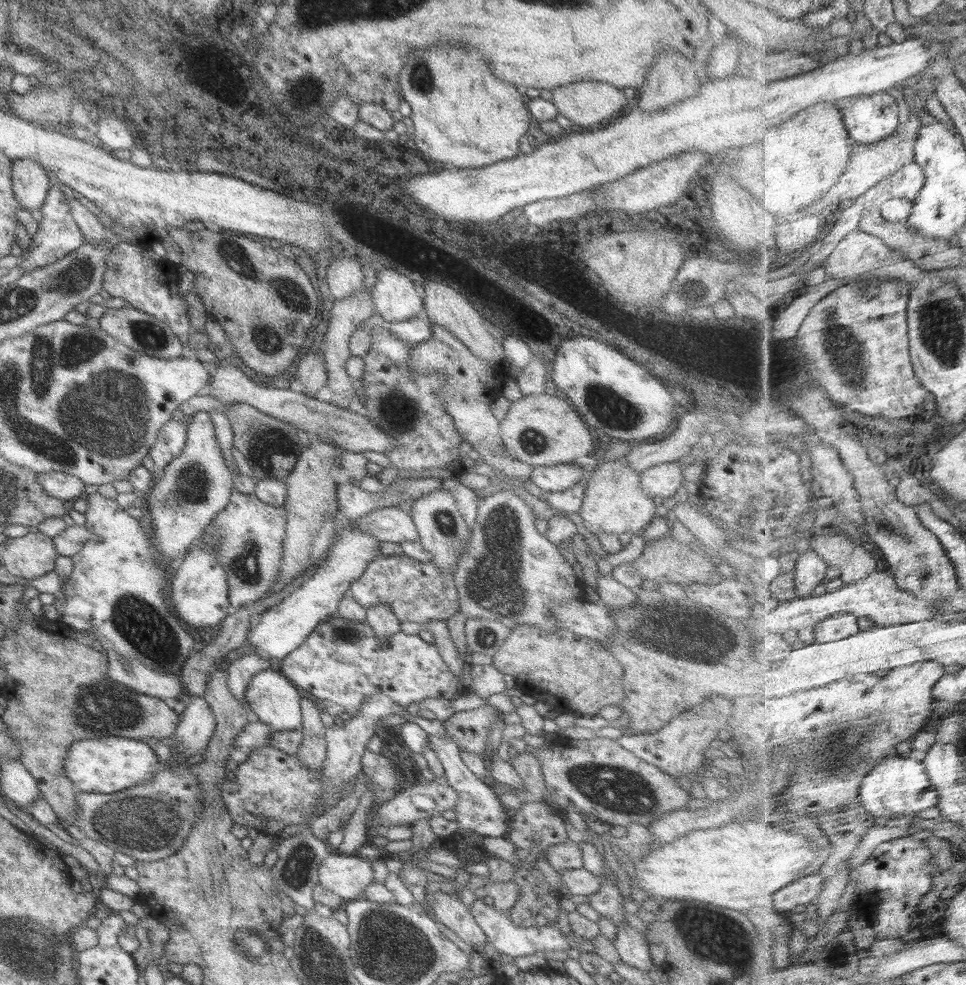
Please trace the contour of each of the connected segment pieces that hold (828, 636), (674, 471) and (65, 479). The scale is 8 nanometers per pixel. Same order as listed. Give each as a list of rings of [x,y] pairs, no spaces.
[[[839,613],[819,622],[815,627],[815,642],[819,644],[835,643],[856,636],[861,632],[857,618],[853,614]]]
[[[678,461],[650,466],[638,474],[640,487],[649,498],[671,498],[682,484],[682,468]]]
[[[61,471],[45,472],[36,476],[37,484],[53,498],[71,500],[84,496],[83,482]]]

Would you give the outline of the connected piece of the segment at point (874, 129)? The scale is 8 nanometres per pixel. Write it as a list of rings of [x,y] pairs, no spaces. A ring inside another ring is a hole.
[[[879,92],[873,96],[841,99],[841,111],[849,137],[855,144],[875,144],[897,132],[902,102],[899,95]]]

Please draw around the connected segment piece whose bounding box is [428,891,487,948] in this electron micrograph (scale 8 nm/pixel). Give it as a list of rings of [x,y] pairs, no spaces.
[[[441,891],[431,893],[434,901],[428,903],[435,920],[443,924],[447,930],[451,930],[459,940],[463,940],[467,946],[482,946],[486,943],[486,936],[475,924],[469,910],[455,898],[455,894],[445,894]]]

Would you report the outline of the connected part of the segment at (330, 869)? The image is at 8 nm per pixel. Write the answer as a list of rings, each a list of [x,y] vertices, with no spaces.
[[[330,851],[318,866],[318,885],[343,902],[360,898],[362,890],[374,881],[371,861],[356,854]]]

